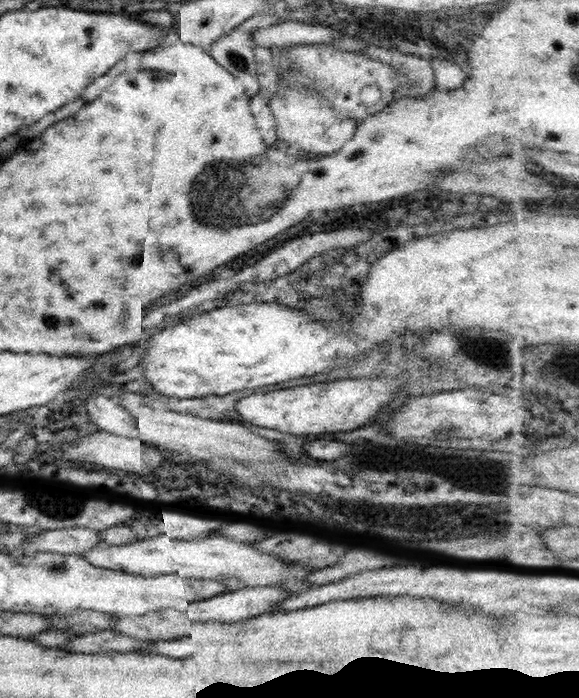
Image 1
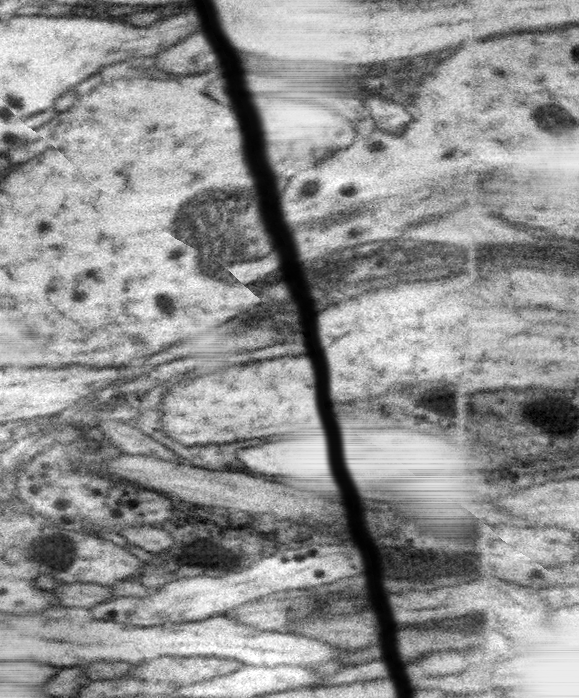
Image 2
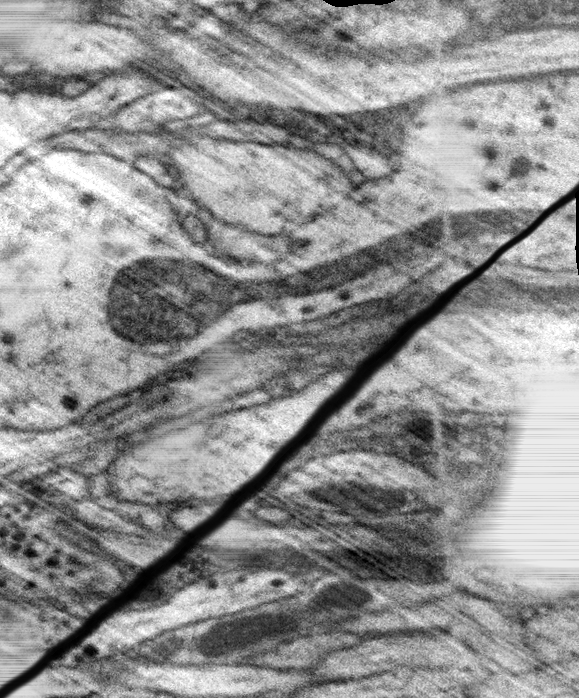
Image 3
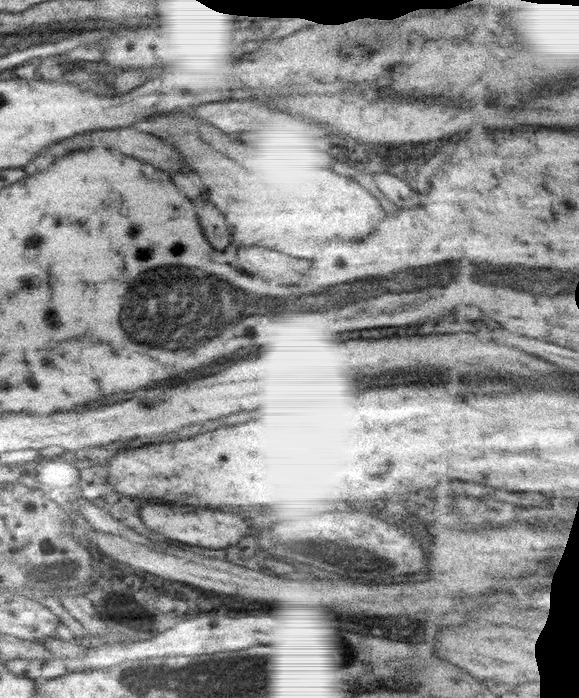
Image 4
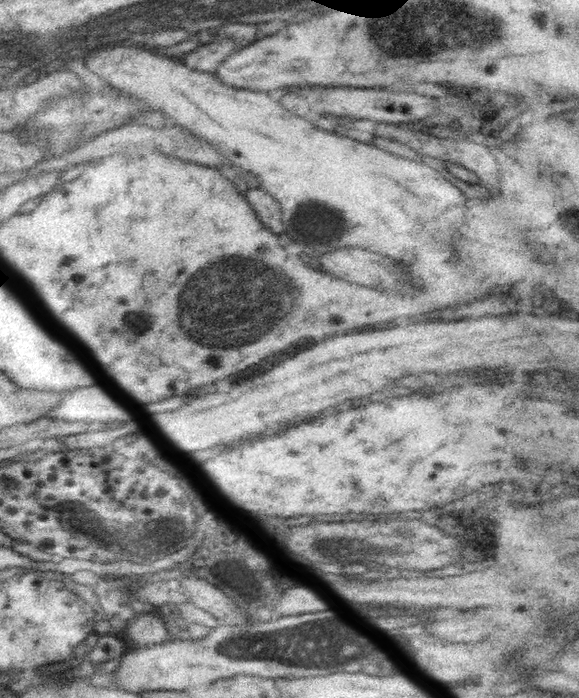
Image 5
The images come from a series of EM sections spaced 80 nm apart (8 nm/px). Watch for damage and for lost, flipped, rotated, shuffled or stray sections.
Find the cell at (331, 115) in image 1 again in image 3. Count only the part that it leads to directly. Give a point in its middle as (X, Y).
(234, 243)

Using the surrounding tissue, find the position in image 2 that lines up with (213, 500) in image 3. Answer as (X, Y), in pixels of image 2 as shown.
(274, 441)

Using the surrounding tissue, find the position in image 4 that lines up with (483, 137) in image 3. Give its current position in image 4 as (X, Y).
(513, 185)

